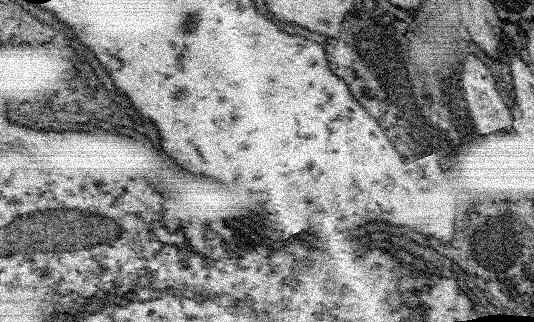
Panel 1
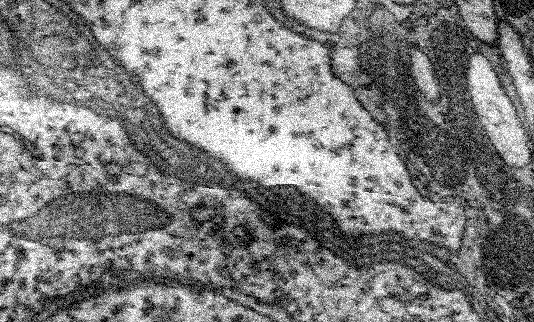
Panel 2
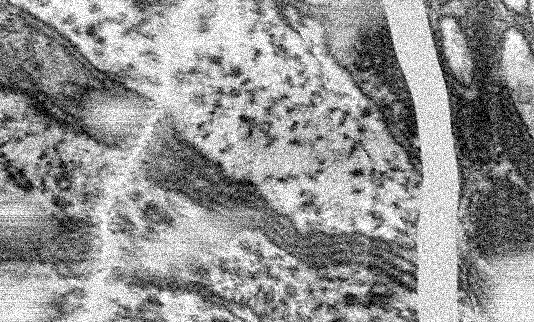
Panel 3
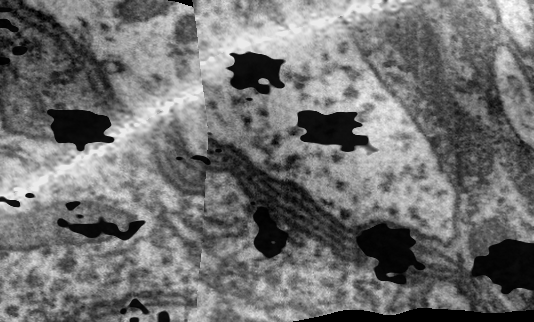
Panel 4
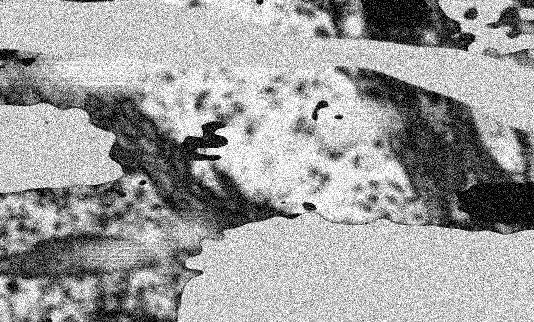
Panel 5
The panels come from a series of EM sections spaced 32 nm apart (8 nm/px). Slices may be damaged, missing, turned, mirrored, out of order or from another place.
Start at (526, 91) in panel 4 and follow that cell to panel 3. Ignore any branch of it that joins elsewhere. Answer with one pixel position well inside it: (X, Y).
(528, 91)

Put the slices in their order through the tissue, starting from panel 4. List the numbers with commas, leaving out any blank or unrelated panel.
4, 1, 5, 2, 3

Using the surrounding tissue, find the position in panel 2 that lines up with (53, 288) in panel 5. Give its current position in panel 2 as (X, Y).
(61, 254)

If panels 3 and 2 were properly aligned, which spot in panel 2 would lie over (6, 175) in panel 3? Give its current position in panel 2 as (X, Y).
(18, 146)

